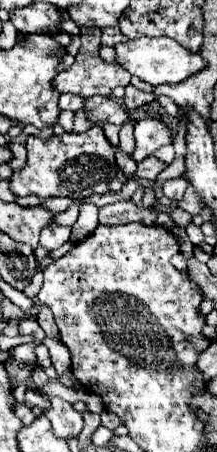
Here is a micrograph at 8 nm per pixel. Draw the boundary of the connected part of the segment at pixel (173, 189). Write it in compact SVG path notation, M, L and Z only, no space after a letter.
M177 177L177 179L169 179L163 183L163 193L175 201L181 201L183 199L183 193L187 189L187 181L183 177Z

